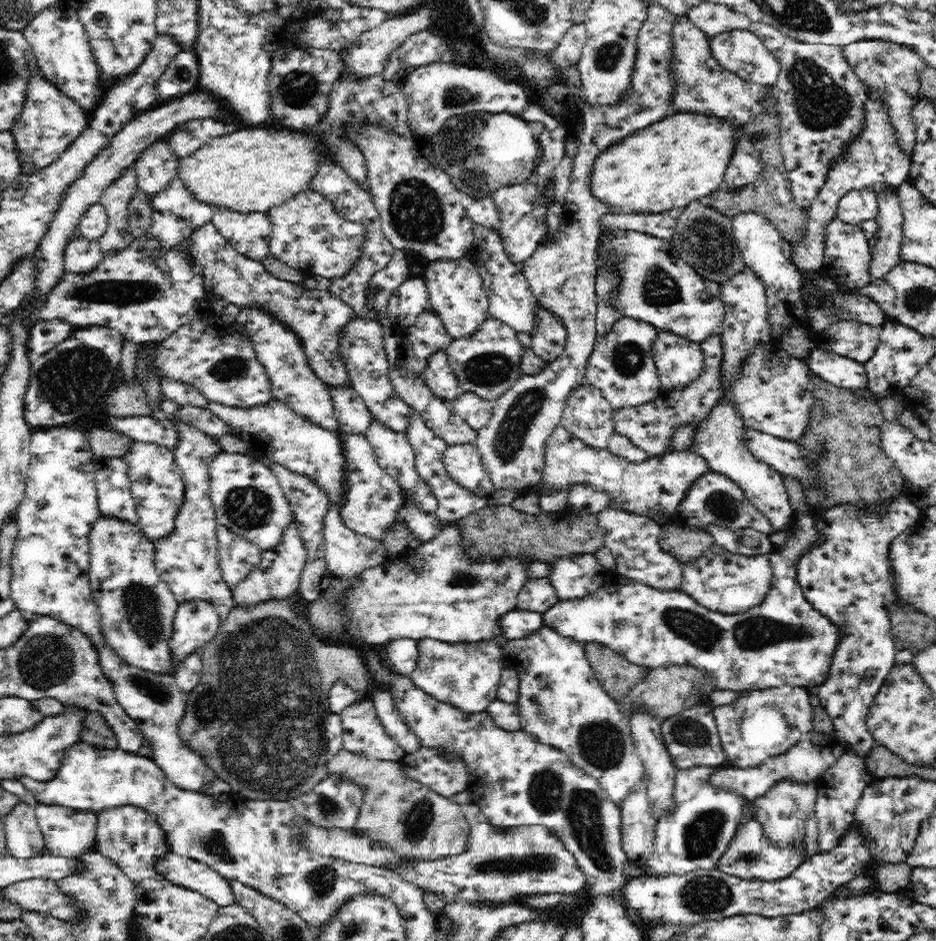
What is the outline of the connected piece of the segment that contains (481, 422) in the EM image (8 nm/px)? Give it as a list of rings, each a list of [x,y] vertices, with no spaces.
[[[463,392],[453,400],[453,411],[474,430],[479,431],[492,416],[493,401],[480,398],[473,392]]]

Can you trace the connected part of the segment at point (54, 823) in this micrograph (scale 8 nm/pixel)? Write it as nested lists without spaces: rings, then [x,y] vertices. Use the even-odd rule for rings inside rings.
[[[24,788],[24,803],[28,803],[39,819],[39,827],[43,832],[46,852],[49,855],[57,855],[67,858],[80,858],[88,850],[96,848],[97,813],[92,811],[79,811],[60,805],[44,804]]]

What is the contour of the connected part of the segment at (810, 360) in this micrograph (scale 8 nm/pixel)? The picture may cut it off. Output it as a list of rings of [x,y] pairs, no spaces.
[[[814,347],[809,350],[805,364],[811,375],[818,375],[836,387],[846,389],[866,389],[868,375],[864,364],[857,360],[841,357],[838,353],[826,351],[824,347]]]

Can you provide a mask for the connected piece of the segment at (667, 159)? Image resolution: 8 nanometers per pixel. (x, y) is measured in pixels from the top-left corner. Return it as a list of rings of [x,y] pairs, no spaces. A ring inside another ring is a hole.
[[[672,113],[648,128],[635,131],[602,151],[590,170],[590,192],[612,210],[630,213],[677,213],[692,201],[724,187],[723,178],[736,146],[734,125],[720,117]]]

